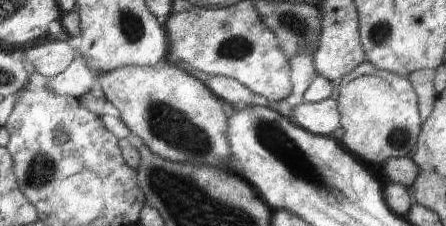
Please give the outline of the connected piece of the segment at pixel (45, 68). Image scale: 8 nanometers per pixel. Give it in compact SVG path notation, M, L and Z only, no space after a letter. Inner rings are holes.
M61 36L56 37L54 42L30 48L24 59L30 61L40 75L54 77L64 71L77 55L78 52L68 44L67 37Z

